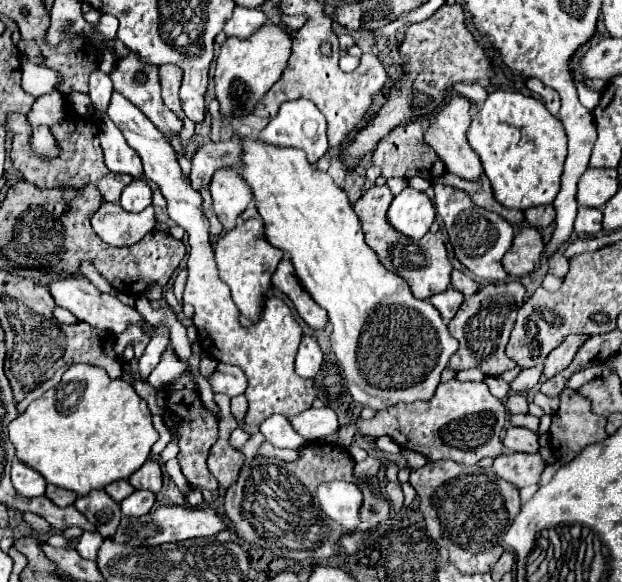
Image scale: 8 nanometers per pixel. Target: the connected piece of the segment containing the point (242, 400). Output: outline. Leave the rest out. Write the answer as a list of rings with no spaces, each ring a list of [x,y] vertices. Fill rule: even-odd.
[[[246,396],[232,398],[232,414],[234,414],[234,418],[236,418],[238,422],[244,420],[246,412],[248,412],[248,400],[246,400]]]

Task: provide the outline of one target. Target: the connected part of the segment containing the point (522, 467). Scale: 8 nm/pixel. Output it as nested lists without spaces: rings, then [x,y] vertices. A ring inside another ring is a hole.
[[[502,454],[494,460],[494,472],[518,490],[538,484],[544,470],[546,462],[540,454]]]

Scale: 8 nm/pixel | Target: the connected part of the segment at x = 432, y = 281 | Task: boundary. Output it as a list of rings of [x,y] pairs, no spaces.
[[[374,186],[374,188],[366,190],[364,196],[354,204],[354,212],[360,218],[366,244],[376,252],[378,260],[388,270],[402,276],[408,282],[408,286],[416,298],[428,300],[430,296],[444,292],[450,286],[452,264],[446,254],[446,244],[444,244],[442,232],[436,232],[436,234],[428,232],[422,240],[408,240],[406,236],[392,230],[392,226],[386,220],[386,210],[388,210],[392,198],[394,198],[394,194],[390,192],[388,186]]]

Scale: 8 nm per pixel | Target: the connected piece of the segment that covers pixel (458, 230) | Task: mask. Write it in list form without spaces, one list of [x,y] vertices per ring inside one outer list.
[[[436,184],[434,186],[436,198],[436,212],[442,216],[444,226],[448,230],[450,236],[450,244],[454,246],[454,254],[456,258],[478,278],[484,278],[488,282],[504,282],[508,278],[508,274],[502,268],[502,256],[510,250],[512,246],[512,238],[514,238],[514,228],[504,222],[498,214],[488,212],[480,206],[476,206],[466,192],[460,192],[456,188],[450,186],[442,186]]]

